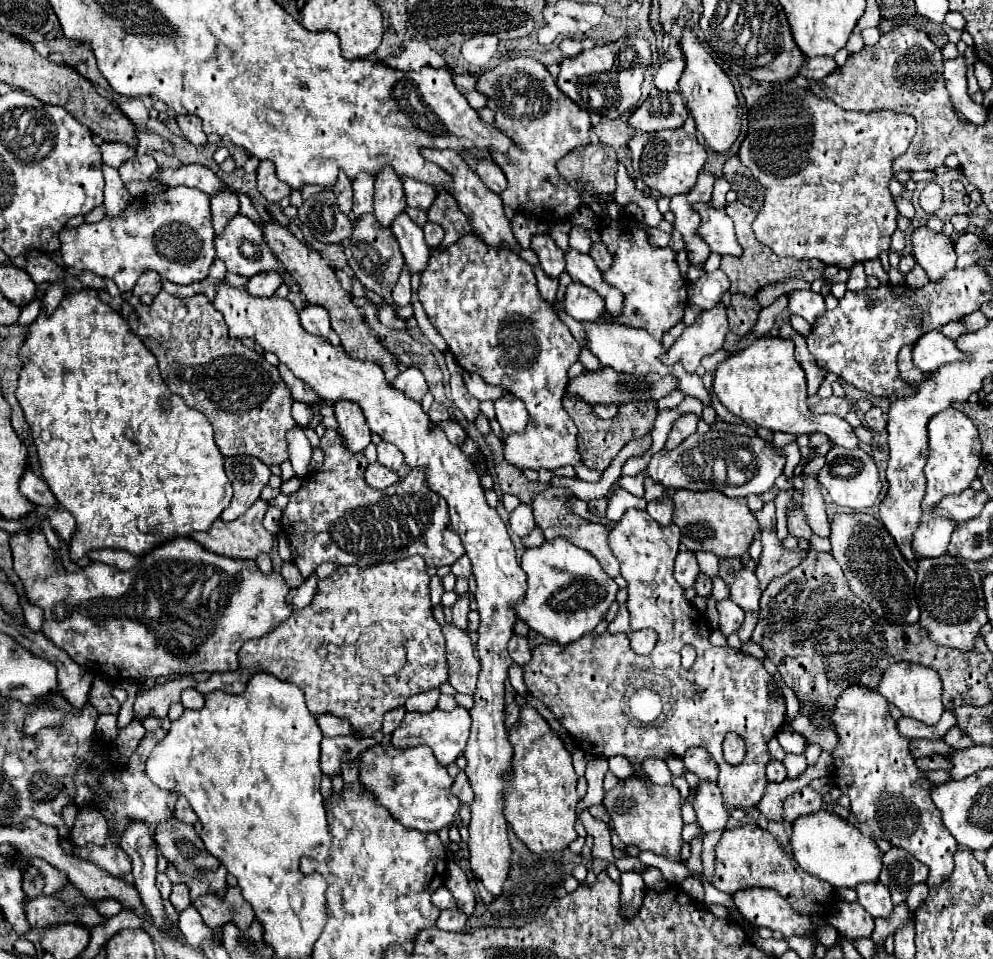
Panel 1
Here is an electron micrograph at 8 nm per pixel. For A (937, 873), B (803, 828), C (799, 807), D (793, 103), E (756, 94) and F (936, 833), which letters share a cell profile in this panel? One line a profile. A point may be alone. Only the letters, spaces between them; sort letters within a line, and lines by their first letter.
A F
B
C
D E

